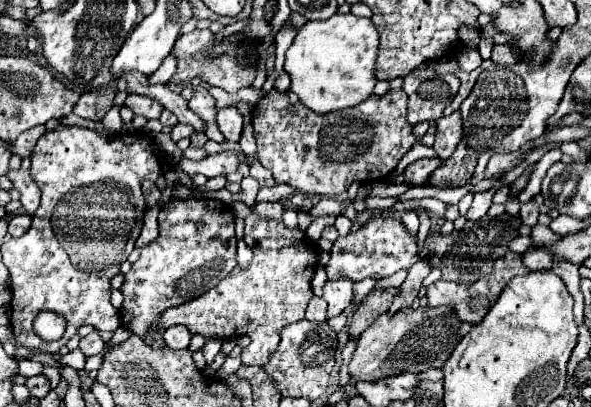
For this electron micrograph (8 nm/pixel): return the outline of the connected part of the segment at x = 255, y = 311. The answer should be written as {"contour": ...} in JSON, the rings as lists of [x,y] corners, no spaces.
{"contour":[[[244,219],[246,229],[244,229],[244,241],[250,245],[254,251],[254,259],[246,271],[234,267],[228,277],[224,277],[214,289],[206,291],[204,295],[180,305],[180,307],[170,307],[166,309],[156,325],[152,325],[142,341],[146,345],[154,343],[156,335],[162,335],[168,327],[176,323],[184,323],[192,333],[202,333],[204,337],[216,337],[216,339],[228,339],[228,337],[240,337],[240,335],[250,335],[252,343],[244,348],[241,353],[242,365],[264,365],[266,359],[276,351],[280,343],[280,331],[304,317],[306,305],[312,299],[312,289],[310,281],[314,277],[314,271],[318,267],[318,247],[300,231],[300,229],[288,229],[282,221],[270,223],[270,219]]]}

